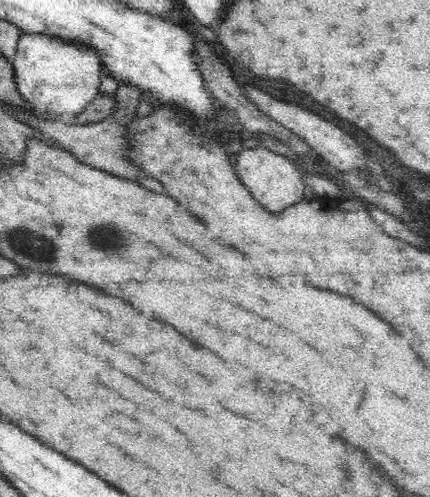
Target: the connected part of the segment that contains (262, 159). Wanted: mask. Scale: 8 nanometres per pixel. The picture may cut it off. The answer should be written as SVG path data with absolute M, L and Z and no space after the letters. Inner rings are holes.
M259 146L240 151L234 166L235 172L238 173L242 183L248 187L252 196L272 213L278 213L304 198L303 172L290 161L290 158L269 148Z

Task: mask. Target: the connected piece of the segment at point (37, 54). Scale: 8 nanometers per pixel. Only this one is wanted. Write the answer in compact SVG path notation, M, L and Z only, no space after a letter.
M21 33L13 65L18 91L35 109L35 113L47 118L67 121L71 121L76 115L81 114L96 98L103 73L102 57L94 47L88 47L82 43L70 43L70 41L64 41L60 37L42 33Z

